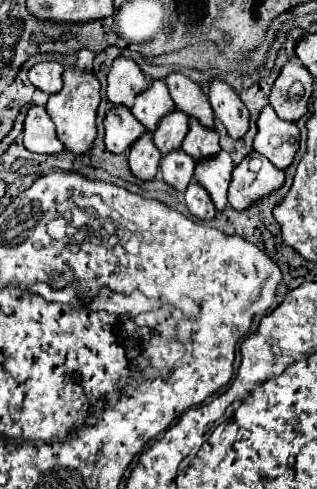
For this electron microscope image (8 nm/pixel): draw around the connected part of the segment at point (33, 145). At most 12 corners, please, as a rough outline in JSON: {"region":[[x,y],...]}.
{"region":[[30,106],[24,146],[30,152],[62,152],[46,106]]}

